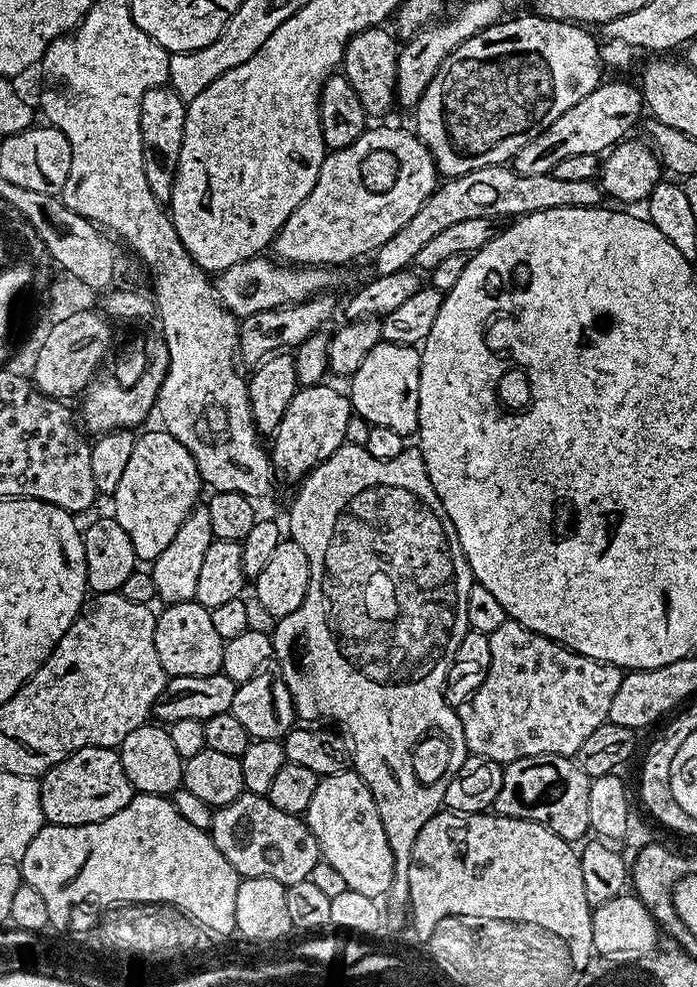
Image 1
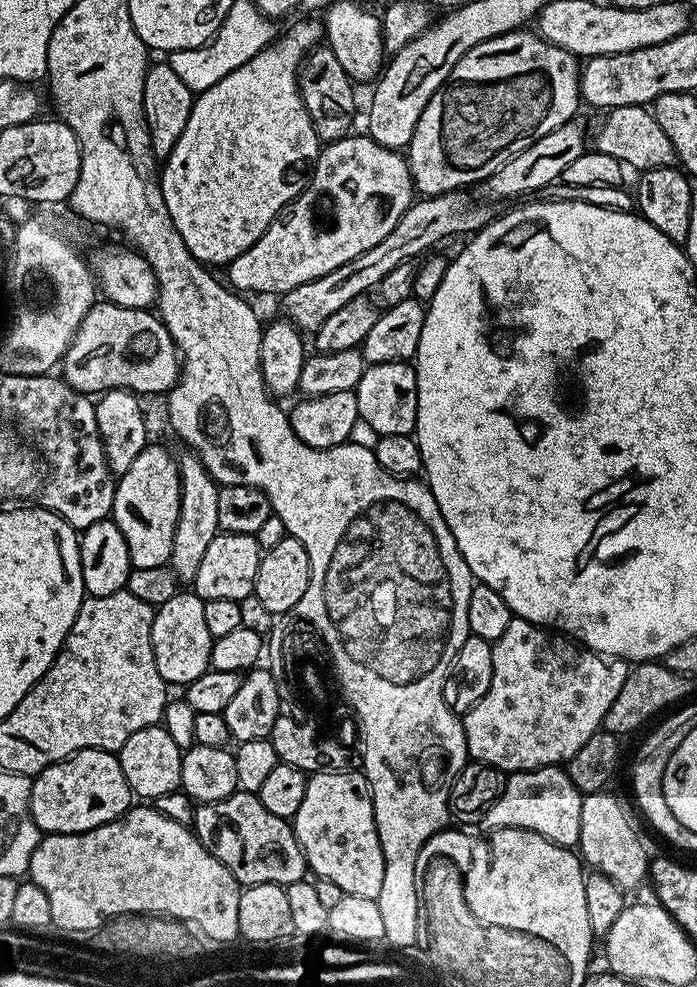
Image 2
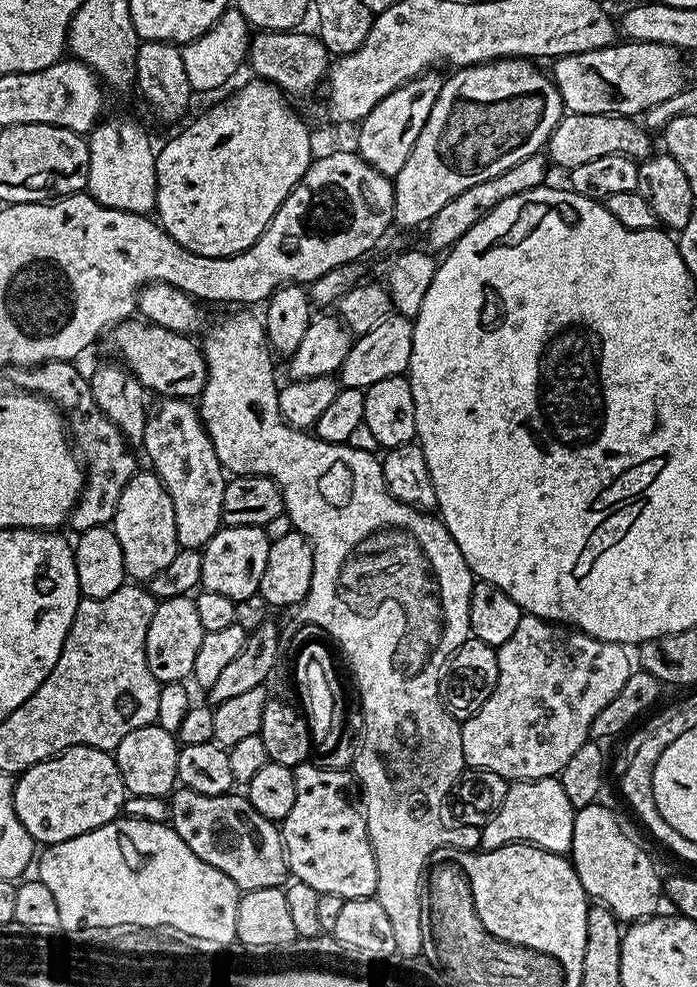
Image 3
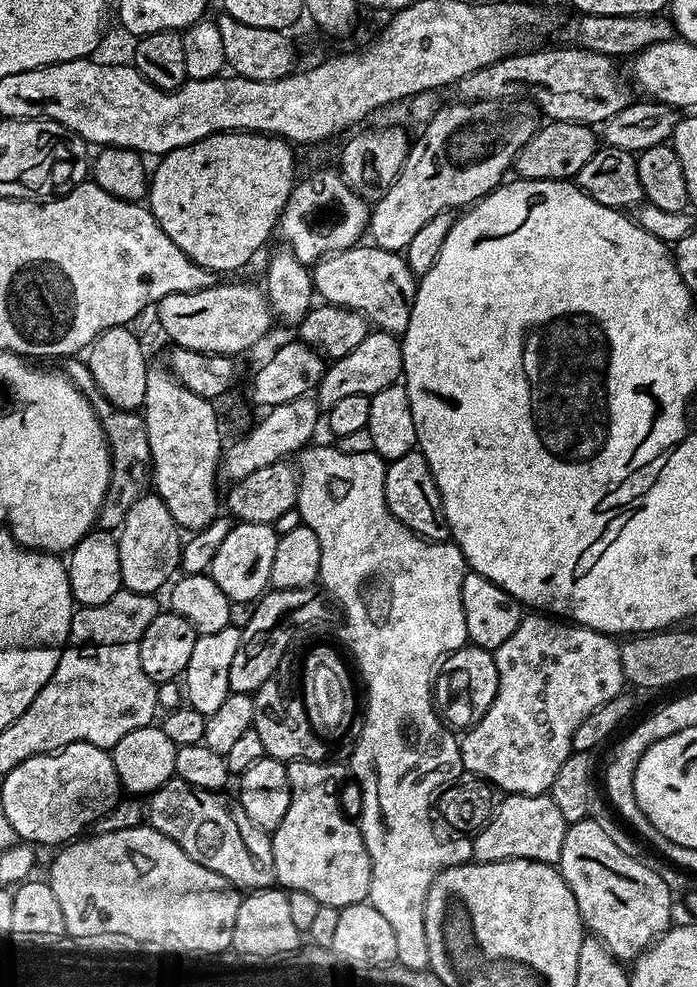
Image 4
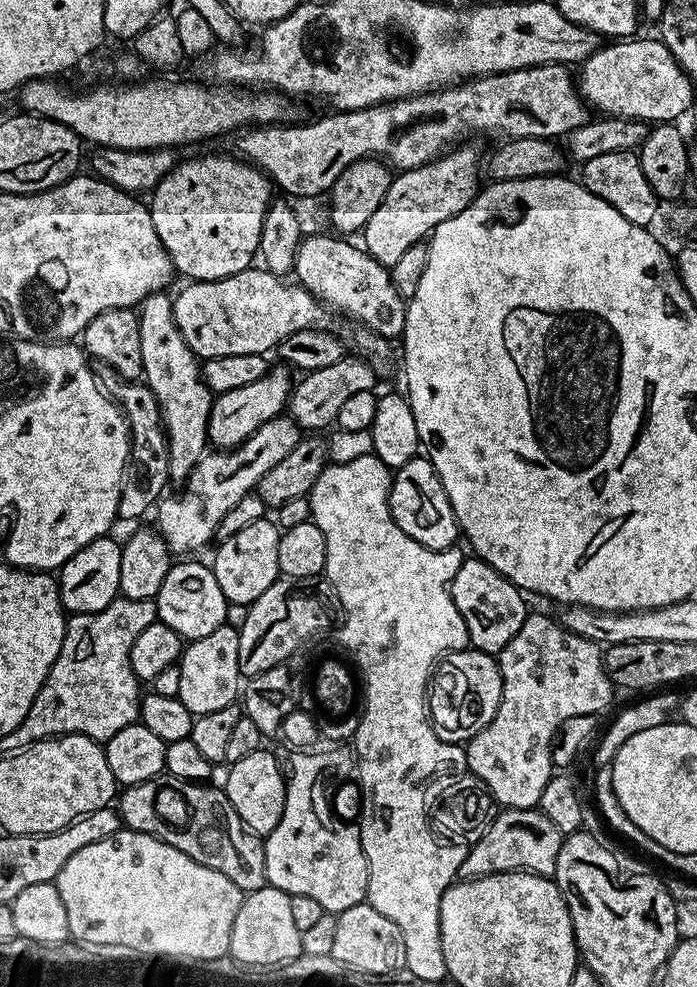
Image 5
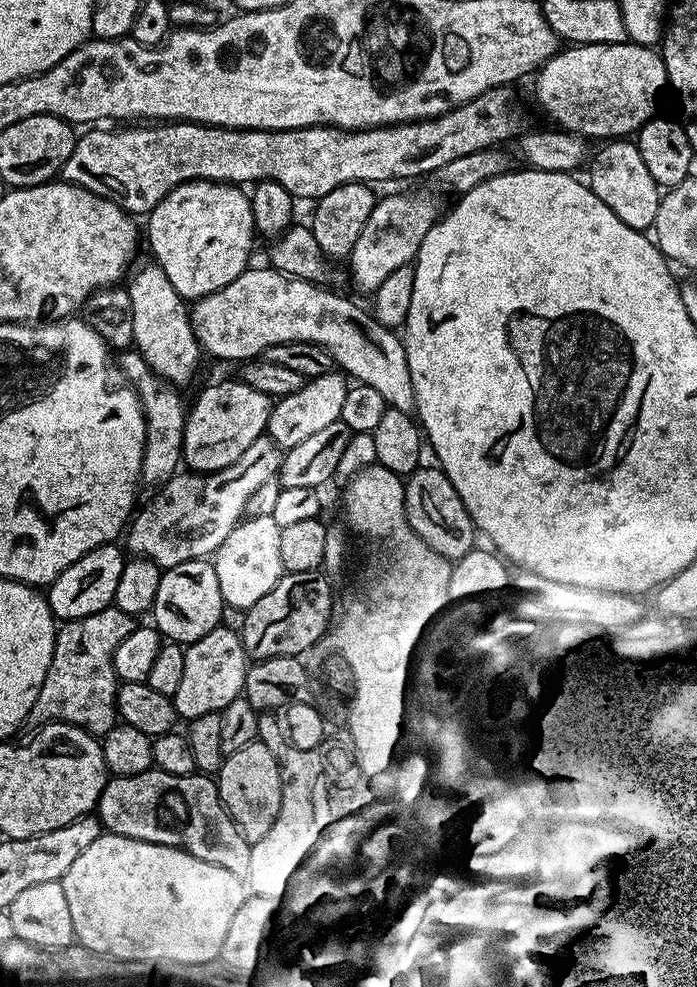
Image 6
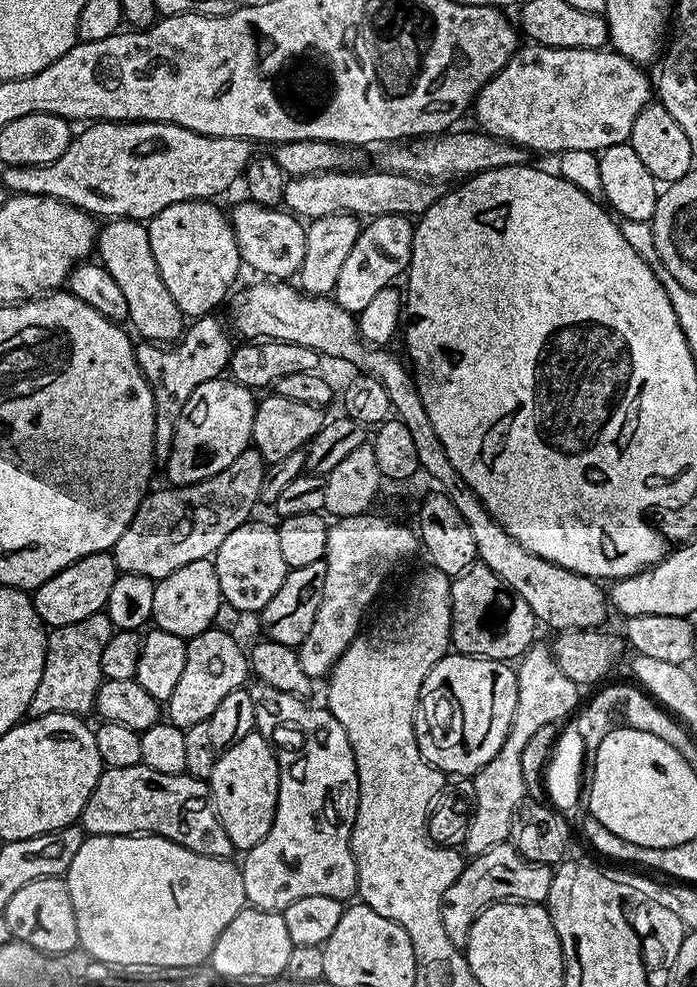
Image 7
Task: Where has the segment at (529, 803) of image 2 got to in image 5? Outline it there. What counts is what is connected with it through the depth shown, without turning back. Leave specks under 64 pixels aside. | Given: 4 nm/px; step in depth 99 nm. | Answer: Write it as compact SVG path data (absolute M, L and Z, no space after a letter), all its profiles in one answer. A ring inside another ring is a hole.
M539 807L504 808L497 811L477 836L480 837L476 845L469 847L461 866L461 877L489 876L495 872L536 872L540 876L555 877L562 837L558 826L554 826L554 822L550 822L550 818L546 818Z

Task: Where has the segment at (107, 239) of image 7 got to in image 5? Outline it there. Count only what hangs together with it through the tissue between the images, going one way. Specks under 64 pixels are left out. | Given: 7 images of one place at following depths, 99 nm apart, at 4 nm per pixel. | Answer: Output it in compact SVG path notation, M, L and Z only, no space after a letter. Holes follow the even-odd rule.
M167 291L155 292L147 296L138 306L140 337L142 338L142 366L144 367L142 380L154 394L164 419L164 432L168 436L168 449L170 450L168 479L172 482L176 480L184 482L194 470L196 463L206 455L206 449L209 447L208 423L214 393L206 386L201 361L196 353L190 350L190 346L186 346L186 338L182 338L182 330L178 330L174 322L173 297L168 295Z

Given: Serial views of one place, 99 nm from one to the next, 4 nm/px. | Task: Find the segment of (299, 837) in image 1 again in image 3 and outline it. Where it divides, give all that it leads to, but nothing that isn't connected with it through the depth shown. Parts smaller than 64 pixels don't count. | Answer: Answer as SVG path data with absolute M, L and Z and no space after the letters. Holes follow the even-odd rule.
M180 786L171 793L168 809L172 815L170 827L210 866L222 870L230 882L234 882L241 893L250 890L266 890L281 887L289 879L288 860L284 857L284 838L281 829L273 821L262 818L258 810L248 800L247 795L225 794L222 796L207 796L194 790Z

